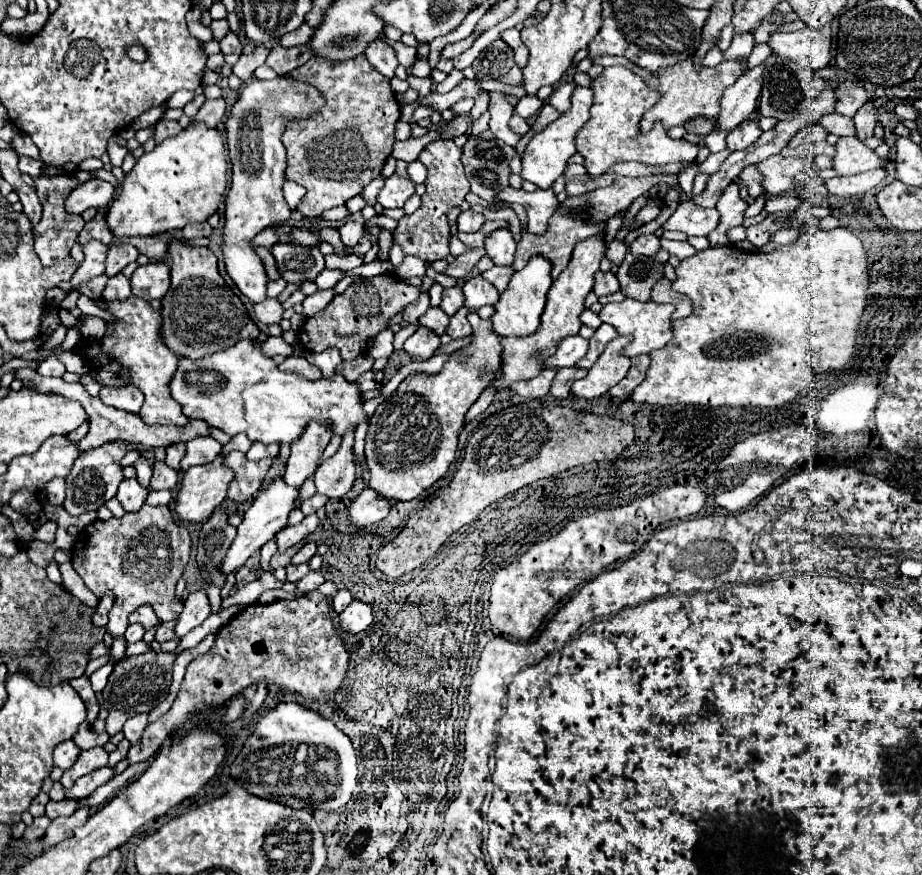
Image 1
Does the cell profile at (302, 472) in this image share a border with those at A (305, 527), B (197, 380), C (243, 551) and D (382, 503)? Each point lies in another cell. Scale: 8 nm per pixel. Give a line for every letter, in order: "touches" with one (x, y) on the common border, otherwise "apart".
A: apart
B: touches (309, 422)
C: touches (289, 484)
D: apart

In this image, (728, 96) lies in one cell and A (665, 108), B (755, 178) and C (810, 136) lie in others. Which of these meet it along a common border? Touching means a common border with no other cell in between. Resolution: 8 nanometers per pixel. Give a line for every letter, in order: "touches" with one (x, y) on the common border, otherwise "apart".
A: touches (723, 91)
B: apart
C: apart

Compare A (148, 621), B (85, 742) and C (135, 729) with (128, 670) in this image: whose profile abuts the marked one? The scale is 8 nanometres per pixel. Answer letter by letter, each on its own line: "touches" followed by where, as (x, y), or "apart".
A: apart
B: touches (106, 730)
C: touches (131, 717)

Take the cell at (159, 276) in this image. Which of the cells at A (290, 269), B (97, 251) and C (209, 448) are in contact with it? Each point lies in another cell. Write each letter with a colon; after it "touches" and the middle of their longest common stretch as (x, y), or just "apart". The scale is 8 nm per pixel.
A: apart
B: apart
C: apart

